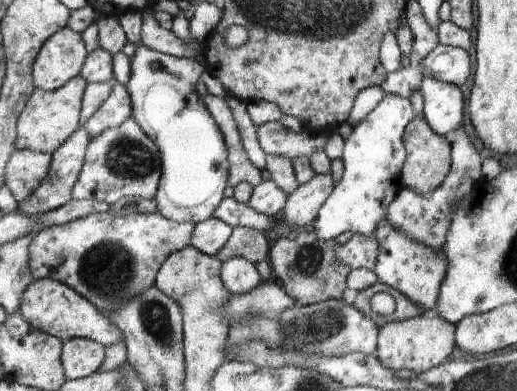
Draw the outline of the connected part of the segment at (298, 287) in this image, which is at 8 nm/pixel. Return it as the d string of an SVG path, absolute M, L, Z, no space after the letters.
M304 228L289 237L278 238L268 254L272 278L280 282L284 291L299 305L312 305L329 299L341 299L349 268L335 256L334 239L319 241L310 228Z

